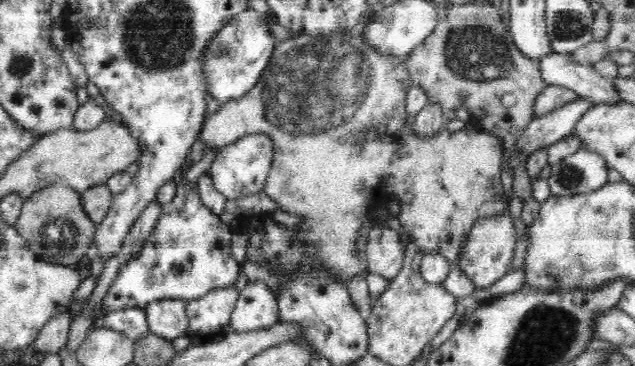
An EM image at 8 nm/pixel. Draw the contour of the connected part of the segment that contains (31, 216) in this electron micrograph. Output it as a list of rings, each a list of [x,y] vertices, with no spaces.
[[[54,185],[28,197],[16,222],[16,230],[24,237],[25,246],[40,261],[68,267],[76,267],[85,254],[91,254],[96,229],[96,223],[84,212],[81,194],[74,189]]]

